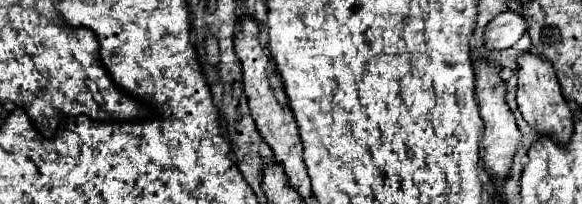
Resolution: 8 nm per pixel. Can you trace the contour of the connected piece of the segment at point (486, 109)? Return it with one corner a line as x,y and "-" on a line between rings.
476,62
478,66
478,80
476,80
476,96
480,102
480,116
486,124
486,132
484,132
484,166
492,178
492,186
500,188
506,182
506,176
510,172
512,166
512,156
522,140
522,134
516,126
514,114
510,112
508,104
506,104
506,86
504,80
500,78
500,66
492,66
486,62

